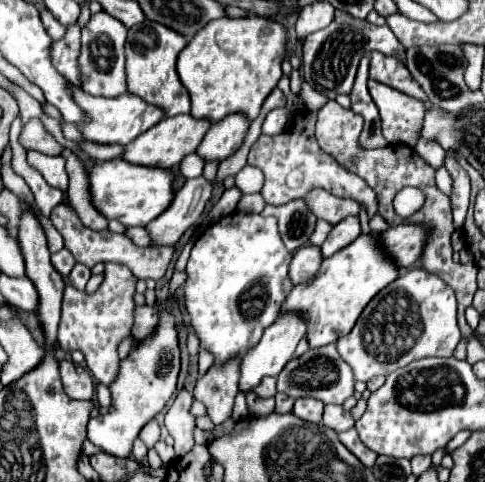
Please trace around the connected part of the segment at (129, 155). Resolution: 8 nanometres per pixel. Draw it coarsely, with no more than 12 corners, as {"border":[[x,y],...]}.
{"border":[[163,118],[125,146],[133,164],[175,168],[209,120]]}

